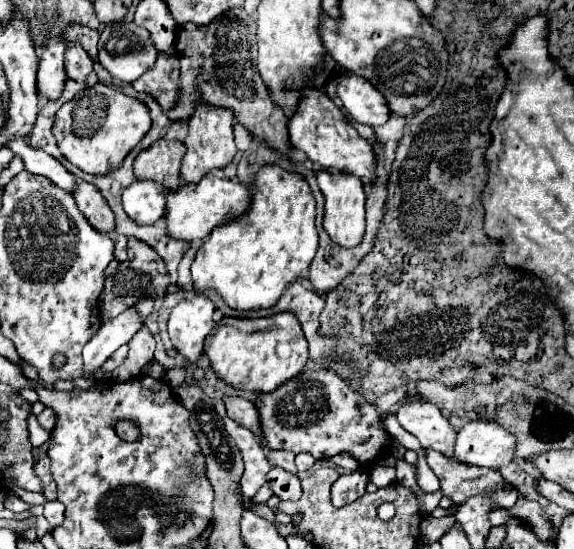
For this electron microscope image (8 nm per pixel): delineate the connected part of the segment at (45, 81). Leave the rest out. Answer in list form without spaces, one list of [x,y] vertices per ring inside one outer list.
[[[58,37],[56,41],[48,43],[40,53],[40,65],[38,65],[38,95],[44,95],[48,99],[56,99],[66,81],[64,73],[64,53],[68,49],[68,41]]]

